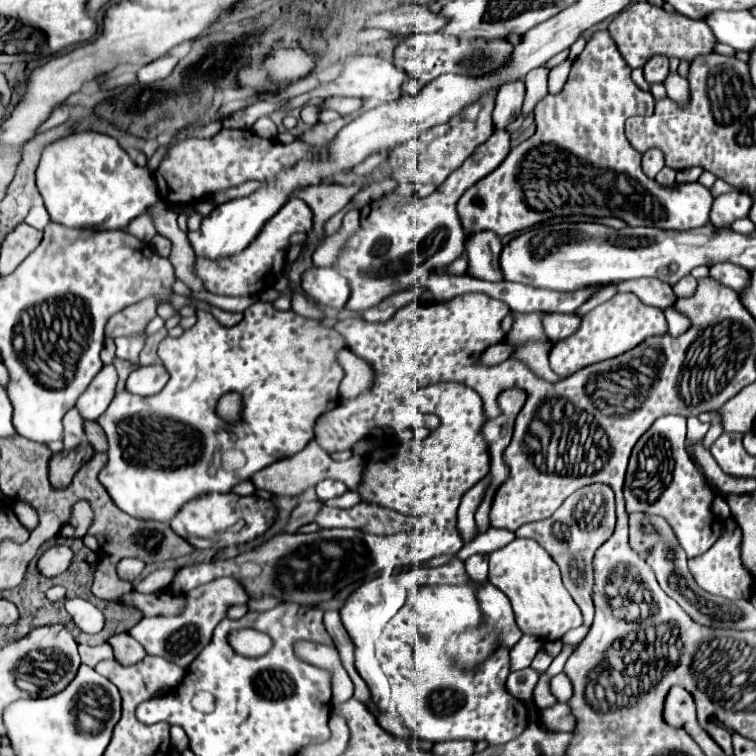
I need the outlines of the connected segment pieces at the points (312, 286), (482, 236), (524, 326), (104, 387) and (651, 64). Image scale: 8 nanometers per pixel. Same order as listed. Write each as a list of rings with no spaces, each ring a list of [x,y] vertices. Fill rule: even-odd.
[[[310,267],[302,273],[302,289],[316,303],[342,309],[350,287],[334,267]]]
[[[474,233],[474,237],[466,237],[466,253],[470,259],[468,275],[486,281],[502,281],[502,271],[498,265],[498,257],[502,251],[502,241],[496,233]]]
[[[510,311],[514,323],[512,329],[506,333],[506,343],[516,345],[510,359],[522,361],[534,375],[556,383],[560,377],[548,365],[550,353],[550,339],[542,329],[542,317],[536,313],[516,313]]]
[[[104,365],[102,373],[94,377],[86,393],[82,393],[78,399],[76,409],[80,411],[80,415],[88,421],[96,421],[108,409],[110,401],[114,399],[116,383],[118,383],[118,375],[116,375],[114,365]]]
[[[658,55],[658,57],[652,57],[646,65],[644,65],[644,77],[650,85],[654,83],[664,83],[666,77],[668,77],[668,59]]]

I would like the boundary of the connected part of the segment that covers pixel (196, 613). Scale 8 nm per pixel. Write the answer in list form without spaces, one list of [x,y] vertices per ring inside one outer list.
[[[214,579],[206,585],[192,589],[184,597],[186,597],[186,605],[178,615],[146,617],[128,631],[134,639],[138,639],[144,645],[148,655],[160,655],[180,665],[182,669],[186,669],[196,659],[196,655],[210,643],[216,625],[226,617],[228,609],[234,605],[248,603],[248,595],[244,593],[242,585],[236,579]]]

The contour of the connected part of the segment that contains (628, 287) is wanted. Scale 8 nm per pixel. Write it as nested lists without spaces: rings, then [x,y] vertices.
[[[634,279],[634,281],[622,281],[618,283],[618,291],[632,291],[648,305],[658,305],[660,309],[674,303],[672,287],[658,281],[658,279]]]

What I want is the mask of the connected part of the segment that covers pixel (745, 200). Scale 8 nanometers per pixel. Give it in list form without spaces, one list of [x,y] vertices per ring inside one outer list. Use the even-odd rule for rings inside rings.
[[[732,191],[718,195],[714,199],[712,211],[710,211],[710,223],[716,227],[730,227],[736,219],[748,217],[752,207],[752,197],[742,191]]]

